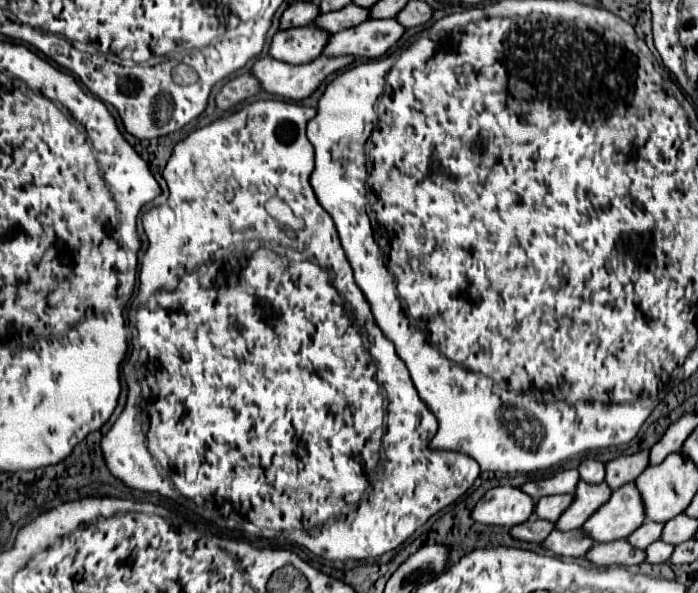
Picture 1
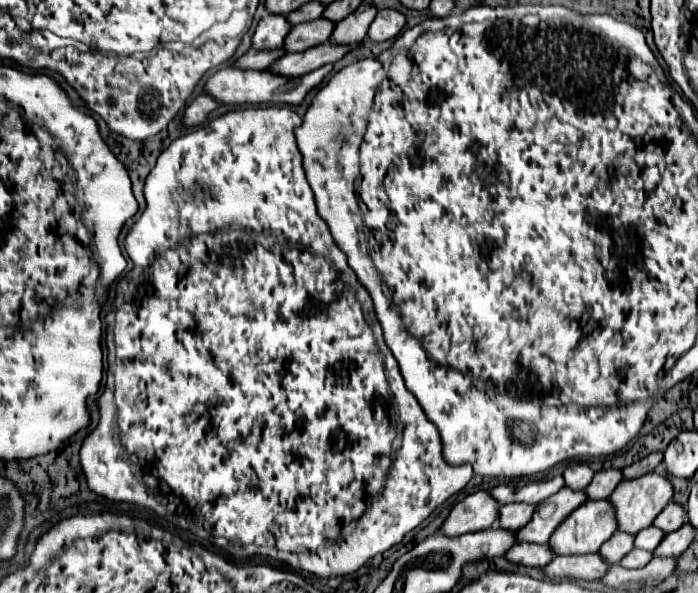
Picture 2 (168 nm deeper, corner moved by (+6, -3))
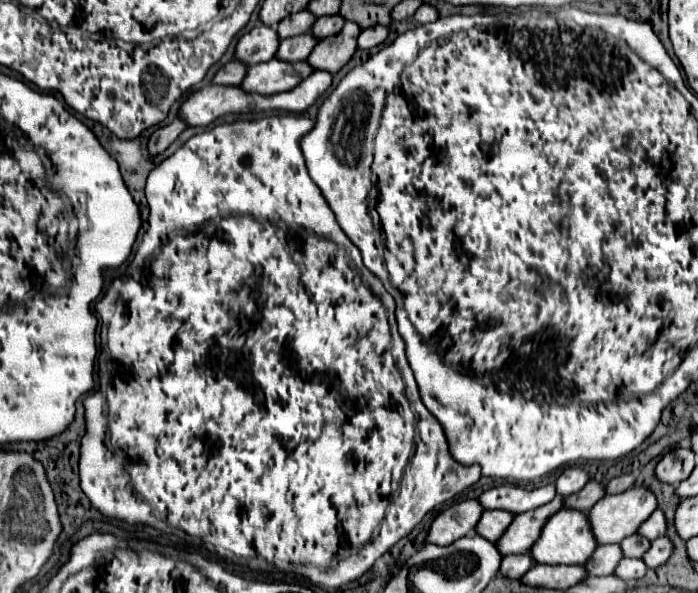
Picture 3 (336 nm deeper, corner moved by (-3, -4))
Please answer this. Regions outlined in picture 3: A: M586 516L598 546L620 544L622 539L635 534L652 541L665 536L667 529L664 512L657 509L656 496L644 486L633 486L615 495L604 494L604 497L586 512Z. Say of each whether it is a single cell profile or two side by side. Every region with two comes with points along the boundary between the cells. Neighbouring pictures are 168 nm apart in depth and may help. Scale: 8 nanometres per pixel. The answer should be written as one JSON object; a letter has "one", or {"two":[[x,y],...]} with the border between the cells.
{"A":{"two":[[656,509],[639,525],[635,531],[636,533]]}}

